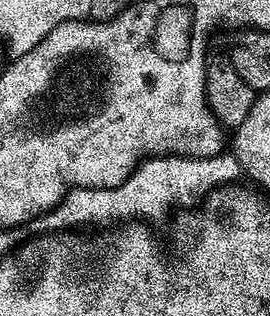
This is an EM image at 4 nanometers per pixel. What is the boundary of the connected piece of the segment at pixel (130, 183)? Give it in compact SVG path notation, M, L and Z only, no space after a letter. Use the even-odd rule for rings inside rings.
M224 151L214 157L186 157L183 155L157 155L140 162L136 169L116 189L69 189L59 205L45 213L42 224L48 231L76 231L79 225L108 225L128 223L135 219L140 223L160 221L175 205L188 207L195 197L203 198L217 187L227 186L237 180L238 166L231 152Z

